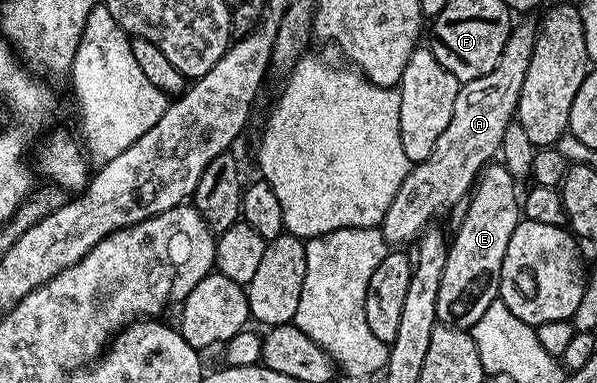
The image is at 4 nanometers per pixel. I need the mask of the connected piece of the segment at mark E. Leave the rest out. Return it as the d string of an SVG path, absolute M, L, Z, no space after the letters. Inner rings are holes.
M491 162L482 169L469 193L464 222L460 222L449 241L444 278L440 278L440 294L436 298L439 324L473 329L474 324L484 318L484 310L499 299L504 253L520 219L520 192L514 186L516 180L502 162Z

